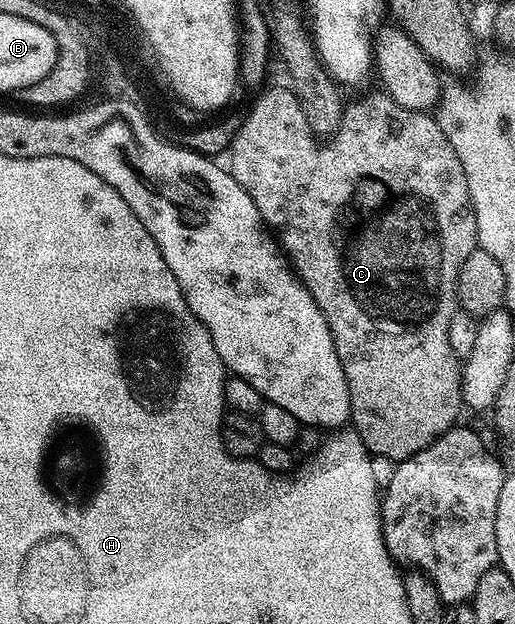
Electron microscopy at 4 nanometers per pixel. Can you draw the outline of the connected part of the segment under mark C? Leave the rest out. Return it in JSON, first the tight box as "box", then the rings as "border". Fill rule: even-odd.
{"box":[232,87,478,461],"border":[[[278,87],[275,91],[263,90],[254,108],[241,120],[238,136],[234,138],[232,156],[234,167],[232,174],[236,182],[247,191],[262,214],[262,222],[280,240],[280,247],[288,256],[302,284],[312,293],[320,313],[326,319],[328,329],[332,333],[332,341],[336,345],[336,353],[340,357],[340,365],[344,369],[344,377],[350,394],[350,423],[362,444],[371,456],[382,459],[401,461],[420,453],[428,445],[432,445],[445,431],[459,422],[458,414],[464,411],[462,402],[462,372],[460,356],[448,342],[448,325],[454,312],[459,310],[458,278],[464,261],[468,261],[468,253],[478,247],[478,230],[474,206],[470,200],[468,181],[464,173],[464,165],[460,165],[458,151],[452,149],[448,137],[438,124],[433,114],[424,111],[404,109],[392,101],[392,97],[379,93],[371,97],[367,103],[354,103],[342,113],[342,125],[329,141],[319,142],[314,135],[300,127],[298,96],[293,90]]]}

